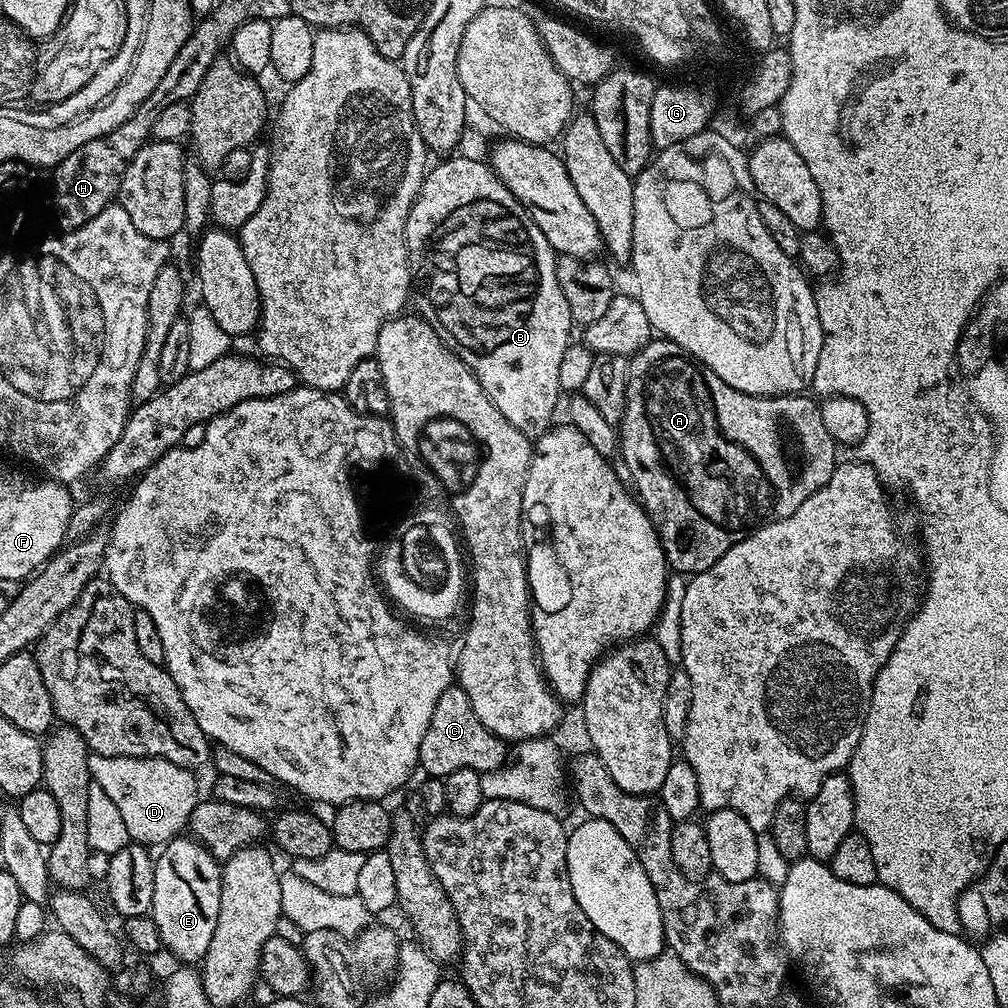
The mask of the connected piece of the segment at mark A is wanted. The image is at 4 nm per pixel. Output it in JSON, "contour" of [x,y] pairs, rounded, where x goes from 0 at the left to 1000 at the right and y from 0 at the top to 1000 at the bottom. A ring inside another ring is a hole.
{"contour":[[[648,335],[624,356],[621,407],[613,422],[613,452],[619,455],[631,479],[630,491],[655,532],[664,564],[671,569],[689,569],[704,565],[724,542],[746,526],[746,516],[754,508],[762,508],[766,480],[759,479],[747,460],[747,451],[740,450],[737,439],[723,438],[710,429],[708,407],[704,407],[700,387],[683,363],[683,355],[673,352],[667,337]]]}

